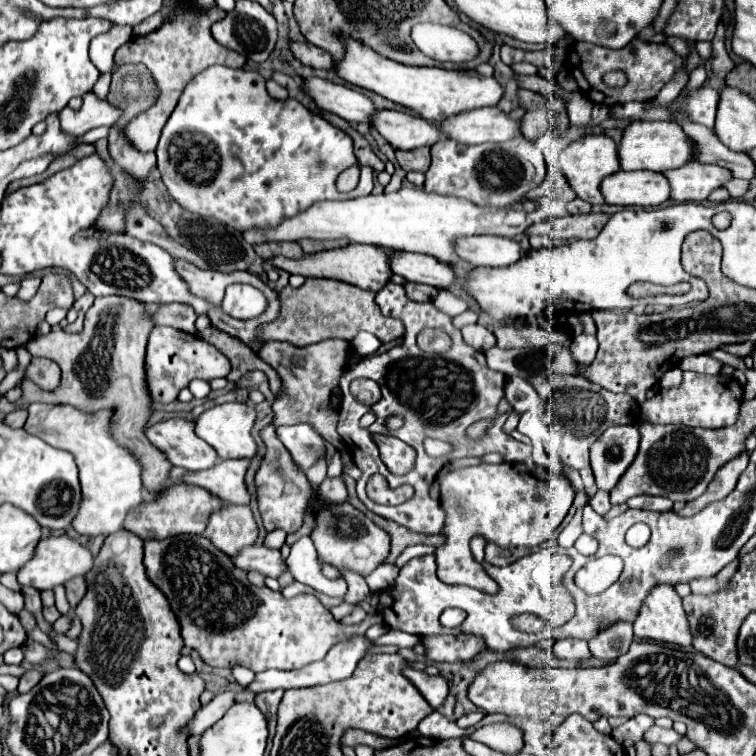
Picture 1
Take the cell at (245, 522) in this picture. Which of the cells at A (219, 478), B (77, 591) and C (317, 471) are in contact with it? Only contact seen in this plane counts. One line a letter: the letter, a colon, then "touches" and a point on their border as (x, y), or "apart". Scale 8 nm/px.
A: touches (237, 504)
B: apart
C: apart

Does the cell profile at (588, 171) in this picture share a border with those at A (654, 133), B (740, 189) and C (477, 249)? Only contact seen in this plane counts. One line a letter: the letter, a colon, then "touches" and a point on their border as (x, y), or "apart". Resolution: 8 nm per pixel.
A: touches (617, 157)
B: apart
C: apart

